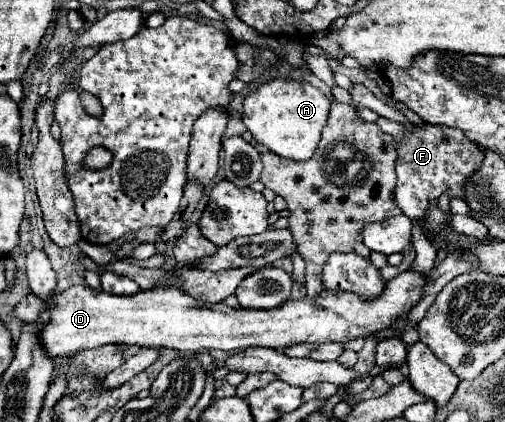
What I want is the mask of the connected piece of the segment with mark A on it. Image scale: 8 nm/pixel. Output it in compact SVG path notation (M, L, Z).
M269 80L247 94L243 102L243 124L253 134L253 138L267 146L273 154L305 162L313 158L313 152L317 150L321 132L327 124L329 108L331 102L327 96L311 84L293 80Z

